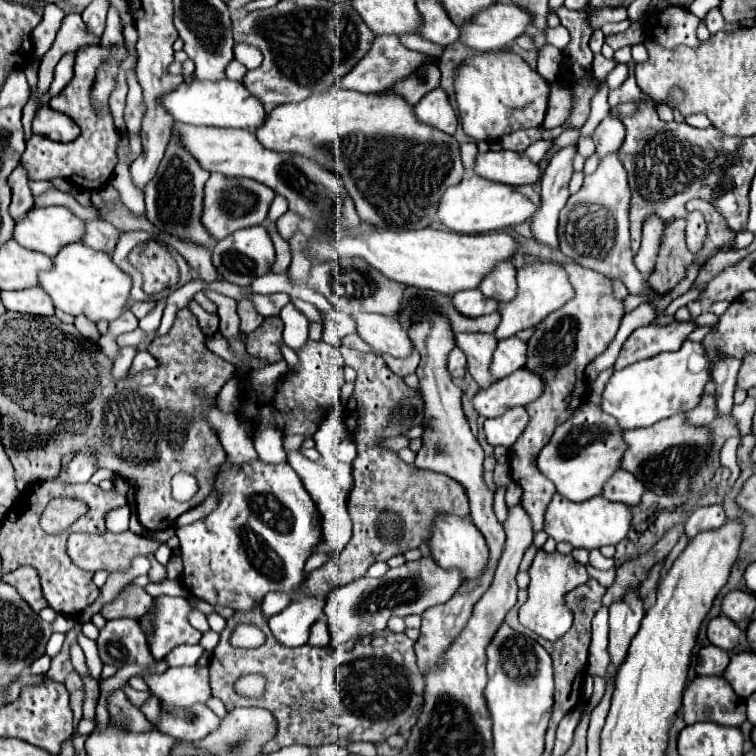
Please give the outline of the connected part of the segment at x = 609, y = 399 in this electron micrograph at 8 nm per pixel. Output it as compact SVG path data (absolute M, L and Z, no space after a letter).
M686 340L676 352L662 352L644 362L634 362L622 370L616 370L602 392L600 410L614 416L620 428L652 426L658 420L692 410L700 402L708 380L710 360L702 344Z

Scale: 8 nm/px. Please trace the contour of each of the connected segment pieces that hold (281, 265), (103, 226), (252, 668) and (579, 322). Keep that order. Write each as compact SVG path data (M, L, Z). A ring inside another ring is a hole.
M266 220L266 224L264 224L264 228L268 230L268 234L270 234L270 240L272 240L272 244L274 244L274 248L276 248L276 264L274 264L274 268L272 268L272 272L278 272L278 274L282 274L288 266L290 266L290 258L292 258L292 254L290 254L290 244L278 234L278 230L276 230L276 224L272 222L272 220Z
M98 218L98 220L86 220L84 224L86 224L86 232L84 232L80 242L84 246L94 248L94 250L104 250L104 252L112 254L116 242L118 242L118 234L120 232L110 222L106 222L102 218Z
M258 602L250 612L234 612L234 616L226 620L226 628L220 632L220 644L212 652L210 660L210 690L214 698L224 702L228 712L244 706L266 708L272 712L276 720L276 734L262 746L264 754L292 744L376 744L392 734L406 734L408 728L412 728L424 694L424 680L416 666L414 642L406 634L392 634L388 630L376 632L376 638L386 638L386 644L374 646L372 638L366 638L360 640L350 652L340 652L332 646L320 648L310 644L288 648L272 636L268 620L262 614L262 604ZM250 620L264 630L266 642L256 650L232 648L228 644L232 628ZM250 672L260 672L268 678L266 694L260 700L240 698L232 688L238 676Z
M560 264L570 284L576 290L576 296L568 300L562 308L546 316L536 328L532 338L528 340L528 354L526 354L526 370L538 374L544 382L542 394L526 406L526 412L530 416L528 428L522 432L522 436L514 442L510 448L510 468L512 478L518 482L524 490L522 494L522 508L530 516L534 534L542 530L544 520L544 508L548 506L548 500L556 492L552 488L550 480L544 480L536 468L536 456L544 444L548 444L554 428L568 420L568 414L574 412L574 408L584 402L584 392L588 392L588 384L584 378L584 368L600 356L608 344L614 340L616 330L620 326L620 320L624 316L622 300L612 298L612 286L610 278L604 274L598 274L594 270L582 268L580 264Z

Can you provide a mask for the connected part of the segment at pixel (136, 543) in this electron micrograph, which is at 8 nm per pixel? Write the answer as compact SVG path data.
M130 530L120 534L113 534L106 531L102 535L73 533L68 538L68 554L72 562L84 570L106 570L106 572L118 572L118 570L128 570L130 562L136 556L148 556L158 550L160 542L152 538L144 538Z

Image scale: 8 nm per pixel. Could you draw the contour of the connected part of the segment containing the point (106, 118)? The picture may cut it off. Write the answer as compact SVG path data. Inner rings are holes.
M86 46L76 52L74 64L74 78L62 90L60 96L50 100L50 108L70 116L80 126L80 136L74 142L54 142L44 136L32 136L26 142L26 152L22 156L22 164L28 168L30 180L52 180L52 178L66 178L72 180L74 186L84 190L102 188L114 172L116 166L116 142L118 132L114 128L112 116L108 112L96 114L90 102L90 88L100 64L108 58L108 52L100 46Z

